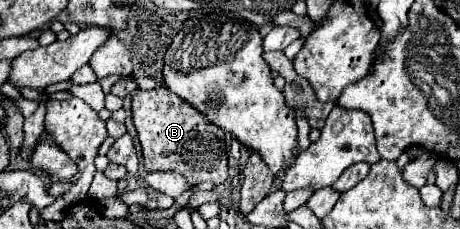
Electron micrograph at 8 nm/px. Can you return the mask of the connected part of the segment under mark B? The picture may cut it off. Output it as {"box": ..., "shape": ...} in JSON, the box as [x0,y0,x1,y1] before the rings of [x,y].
{"box":[131,86,227,186],"shape":[[[165,86],[153,90],[137,90],[131,102],[133,124],[143,148],[145,170],[175,170],[191,185],[213,182],[215,186],[227,180],[227,144],[219,126],[209,122],[193,104],[175,96]]]}

